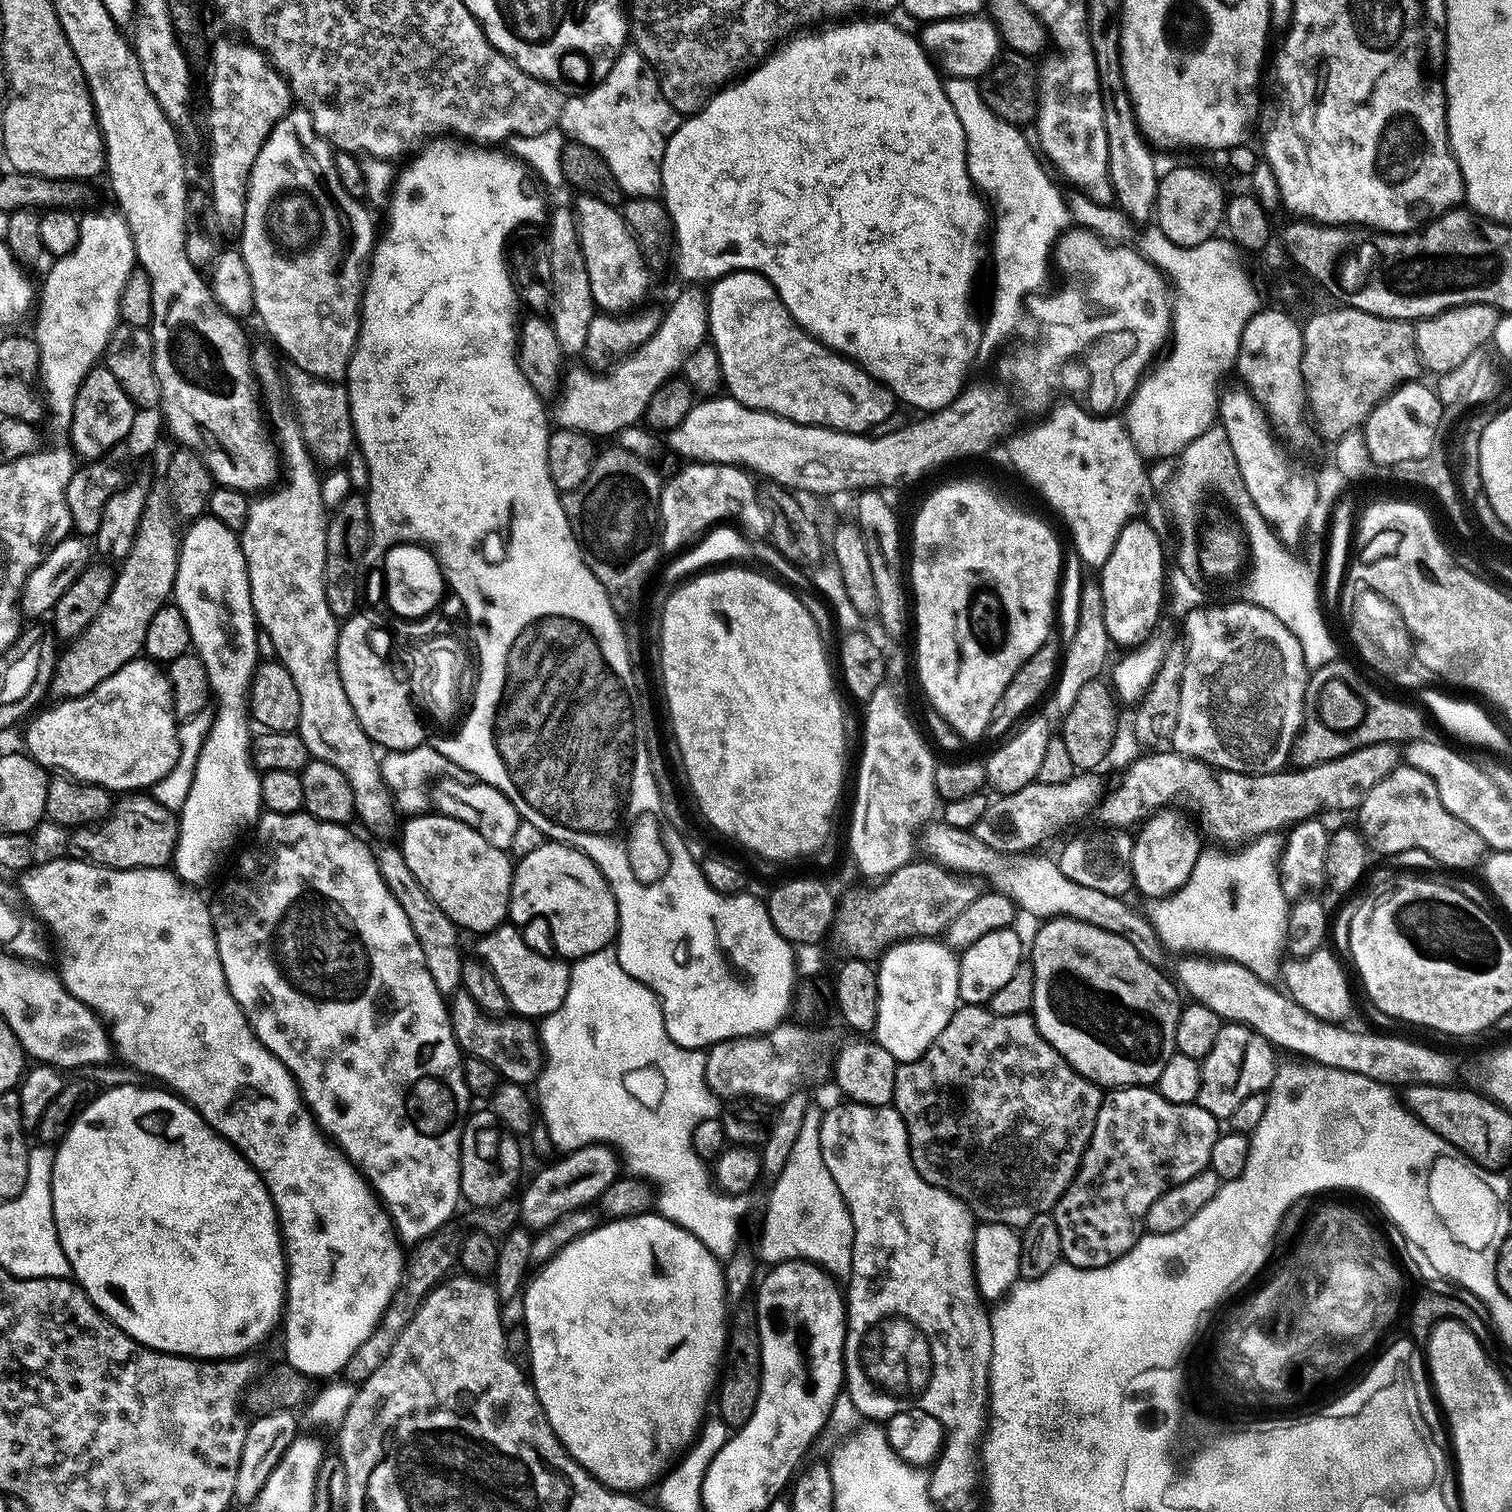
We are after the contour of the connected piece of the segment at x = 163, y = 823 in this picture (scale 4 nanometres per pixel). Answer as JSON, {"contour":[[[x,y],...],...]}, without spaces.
{"contour":[[[132,794],[115,805],[107,820],[91,828],[81,826],[71,829],[68,838],[68,856],[86,860],[89,864],[101,864],[103,868],[168,868],[172,863],[172,850],[176,847],[176,836],[180,832],[175,811],[160,805],[148,794]]]}

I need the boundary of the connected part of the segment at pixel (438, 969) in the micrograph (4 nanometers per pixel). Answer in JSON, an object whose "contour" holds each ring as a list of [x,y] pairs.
{"contour":[[[399,847],[376,848],[374,852],[376,865],[380,868],[382,878],[398,900],[398,906],[406,912],[406,918],[410,918],[410,930],[414,930],[414,938],[418,938],[418,946],[422,946],[422,954],[426,958],[426,970],[430,970],[430,978],[434,978],[434,986],[445,994],[451,994],[461,987],[462,966],[464,960],[458,952],[456,935],[458,929],[455,922],[433,902],[422,890],[422,886],[406,866],[406,860],[401,854]]]}

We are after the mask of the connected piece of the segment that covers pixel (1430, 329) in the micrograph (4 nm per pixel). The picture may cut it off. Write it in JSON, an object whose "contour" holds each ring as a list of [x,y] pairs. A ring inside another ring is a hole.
{"contour":[[[1463,304],[1440,312],[1437,316],[1415,321],[1416,345],[1421,365],[1435,374],[1454,370],[1468,355],[1474,354],[1474,350],[1485,347],[1491,341],[1501,318],[1500,309],[1493,304]]]}

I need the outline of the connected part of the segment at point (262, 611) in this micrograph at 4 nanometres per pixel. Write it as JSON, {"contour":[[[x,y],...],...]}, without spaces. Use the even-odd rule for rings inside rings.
{"contour":[[[260,348],[256,353],[254,351],[251,353],[250,361],[259,387],[260,384],[264,387],[262,400],[266,405],[266,416],[270,421],[271,431],[272,428],[276,431],[274,440],[278,445],[278,456],[283,468],[282,479],[279,483],[267,494],[257,495],[260,497],[249,503],[246,526],[243,532],[239,533],[240,548],[248,563],[252,609],[256,615],[257,625],[264,629],[266,634],[270,634],[270,639],[274,642],[276,660],[283,664],[286,670],[290,670],[290,678],[294,678],[294,686],[298,686],[298,698],[302,701],[298,733],[302,742],[306,744],[309,757],[322,762],[330,762],[330,766],[338,766],[338,770],[342,770],[342,774],[346,774],[346,782],[350,782],[350,786],[354,790],[354,806],[358,820],[364,824],[384,824],[391,818],[394,808],[390,803],[390,793],[380,779],[380,760],[378,755],[376,756],[377,749],[374,747],[372,739],[362,730],[362,726],[354,714],[354,706],[350,706],[350,698],[346,698],[346,690],[342,690],[342,678],[338,674],[336,647],[338,646],[340,624],[338,617],[333,614],[326,602],[326,590],[324,589],[328,521],[320,493],[322,476],[300,433],[300,426],[296,422],[293,409],[286,403],[286,380],[282,372],[276,369],[271,354],[266,349]]]}

